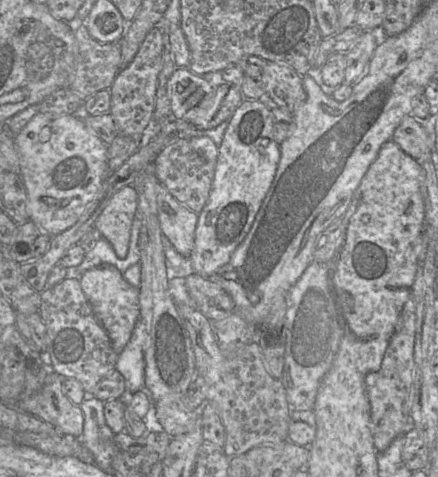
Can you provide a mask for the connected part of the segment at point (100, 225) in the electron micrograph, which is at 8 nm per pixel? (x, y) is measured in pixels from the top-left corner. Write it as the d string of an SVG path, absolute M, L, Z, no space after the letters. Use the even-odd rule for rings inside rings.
M124 186L112 194L95 221L94 228L98 235L111 244L119 258L124 258L127 254L136 208L135 188Z

